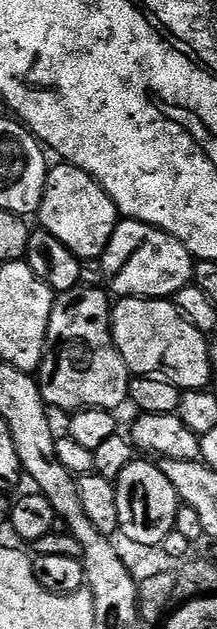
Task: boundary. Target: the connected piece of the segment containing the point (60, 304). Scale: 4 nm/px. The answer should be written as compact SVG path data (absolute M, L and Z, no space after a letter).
M79 285L71 291L61 292L55 298L46 330L46 351L42 355L42 366L38 368L36 378L47 408L55 412L58 410L73 413L88 409L117 412L118 406L129 400L132 372L126 367L124 357L114 343L112 299L102 287Z

